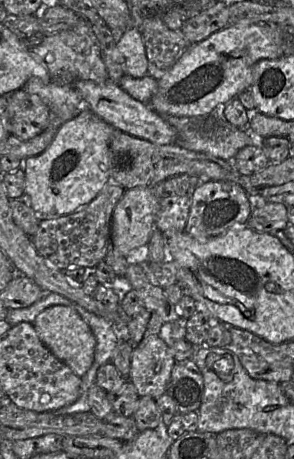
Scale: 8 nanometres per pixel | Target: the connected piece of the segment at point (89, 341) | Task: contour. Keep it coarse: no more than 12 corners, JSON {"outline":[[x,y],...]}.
{"outline":[[48,307],[33,326],[75,375],[94,361],[96,340],[75,309]]}

